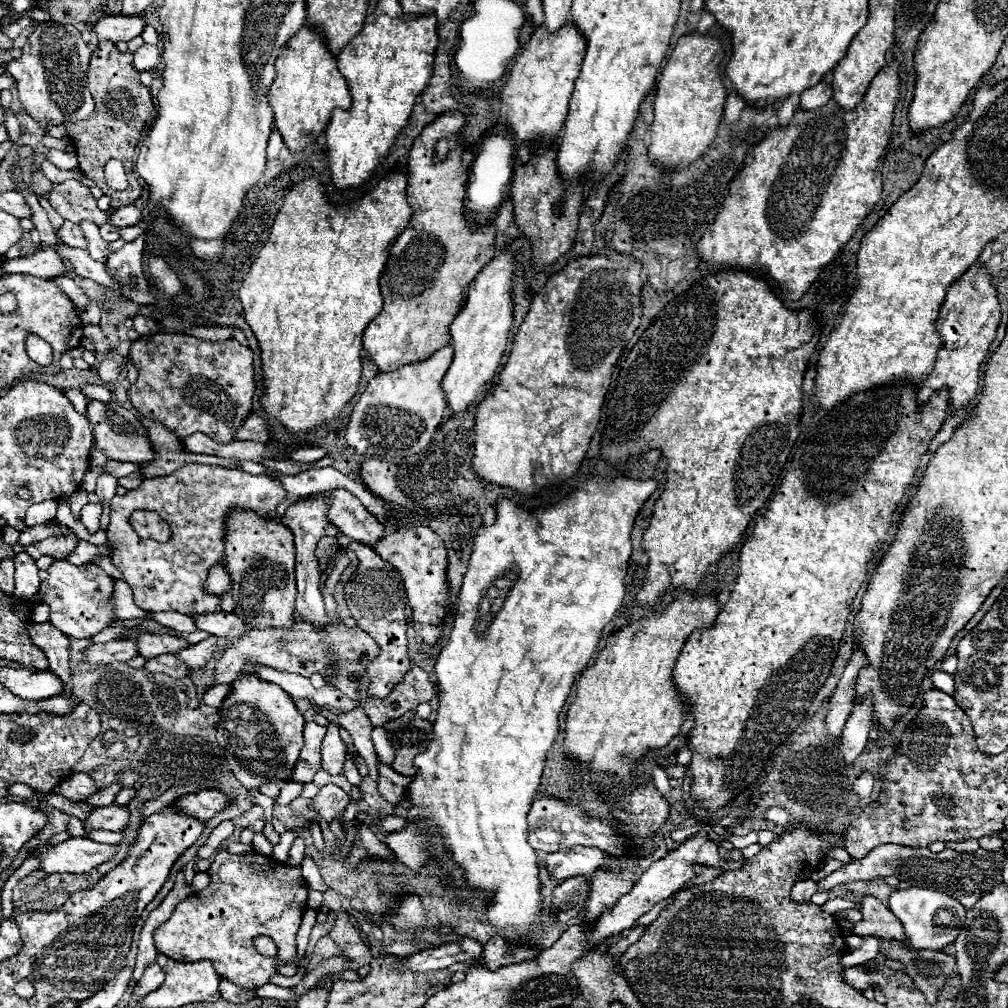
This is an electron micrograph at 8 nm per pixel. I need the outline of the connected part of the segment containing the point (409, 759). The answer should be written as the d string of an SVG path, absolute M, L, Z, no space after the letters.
M406 711L402 717L388 721L384 731L396 749L392 769L412 777L416 773L414 757L432 741L432 725L426 719L420 719L414 711Z

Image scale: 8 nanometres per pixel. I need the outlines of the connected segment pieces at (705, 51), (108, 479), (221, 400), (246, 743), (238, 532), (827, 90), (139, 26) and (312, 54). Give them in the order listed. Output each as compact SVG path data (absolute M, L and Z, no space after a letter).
M692 33L678 39L656 85L654 123L650 127L652 143L648 147L648 157L658 167L690 167L690 163L704 155L704 151L714 141L728 95L718 69L722 57L724 49L712 37Z
M102 473L102 475L98 477L98 483L96 483L96 495L98 495L100 503L110 501L110 499L116 495L116 487L118 487L116 477L112 477L112 475L108 475L108 473Z
M156 333L154 337L140 337L130 347L130 359L138 369L138 381L130 387L130 401L142 417L160 421L178 437L188 437L196 431L210 435L214 441L230 443L236 427L250 413L254 397L254 359L250 347L236 339L202 341L186 333Z
M240 675L240 679L232 681L232 691L224 697L218 715L216 739L230 761L232 773L240 783L250 785L248 791L256 803L258 785L266 781L280 781L282 777L286 781L294 769L304 745L304 717L298 713L294 699L282 687L254 675Z
M232 511L228 515L226 537L226 571L232 579L230 593L234 597L234 613L246 625L292 627L294 623L294 539L292 531L272 519L262 519L252 511Z
M818 83L810 89L804 91L804 95L800 95L800 107L804 111L814 111L820 105L826 105L832 99L832 87L828 83Z
M108 15L102 17L96 25L92 25L92 33L98 41L130 41L142 33L146 21L140 17L124 17L124 15Z
M302 27L276 59L276 79L268 91L274 111L274 129L282 135L292 153L304 151L326 129L334 109L350 107L352 99L344 75L336 67L336 57L324 45L318 31Z

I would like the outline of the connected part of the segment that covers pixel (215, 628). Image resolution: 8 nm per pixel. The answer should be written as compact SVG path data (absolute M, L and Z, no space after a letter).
M210 613L210 615L198 615L194 617L198 629L216 635L216 637L224 637L228 641L236 641L240 639L240 635L246 633L246 625L234 615L234 613Z

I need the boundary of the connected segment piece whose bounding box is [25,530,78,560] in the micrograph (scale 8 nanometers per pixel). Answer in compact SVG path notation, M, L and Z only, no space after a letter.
M70 530L65 536L52 536L35 544L28 545L25 547L25 552L34 560L44 555L49 555L50 557L54 557L54 559L56 557L64 559L64 555L68 555L70 551L74 550L76 543L78 543L78 537Z

